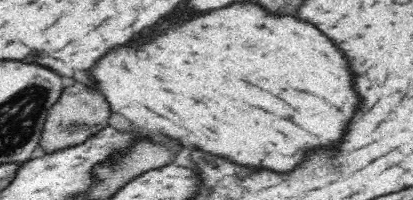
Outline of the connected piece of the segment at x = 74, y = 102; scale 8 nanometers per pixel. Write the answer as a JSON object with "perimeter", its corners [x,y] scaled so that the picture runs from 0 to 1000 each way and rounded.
{"perimeter":[[[177,400],[162,410],[153,465],[111,575],[92,760],[123,765],[162,745],[240,670],[264,630],[269,550],[259,515],[259,490],[235,435]]]}

